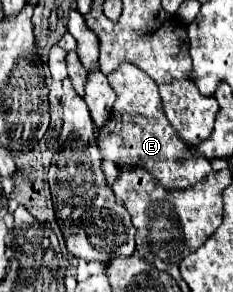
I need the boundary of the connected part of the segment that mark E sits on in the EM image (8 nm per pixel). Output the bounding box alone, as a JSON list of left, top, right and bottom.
[97,64,211,190]

